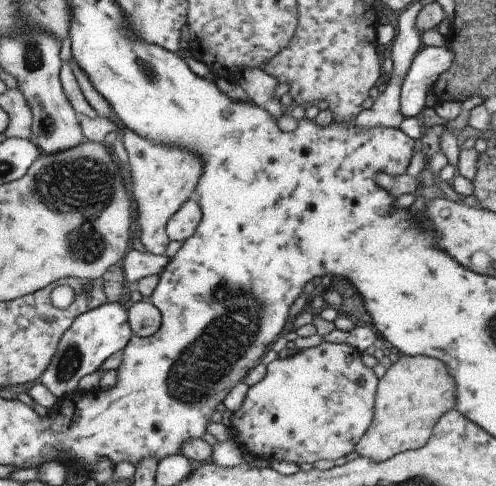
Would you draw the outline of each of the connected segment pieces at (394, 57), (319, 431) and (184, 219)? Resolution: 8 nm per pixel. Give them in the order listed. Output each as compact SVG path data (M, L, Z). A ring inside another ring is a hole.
M416 1L403 7L403 10L399 11L397 15L397 33L394 34L391 41L391 51L389 52L393 70L390 73L387 88L383 90L383 94L387 98L399 98L402 80L408 72L415 54L423 48L421 34L415 25L417 14L421 8L421 4Z
M321 343L313 348L292 353L287 358L276 358L266 365L265 376L247 388L239 410L231 414L228 427L230 440L242 452L262 460L286 463L313 464L317 460L335 460L353 451L357 440L365 434L373 418L373 400L378 379L371 368L361 362L361 351L349 344Z
M194 197L183 202L167 220L165 234L168 241L184 242L195 232L201 213Z

